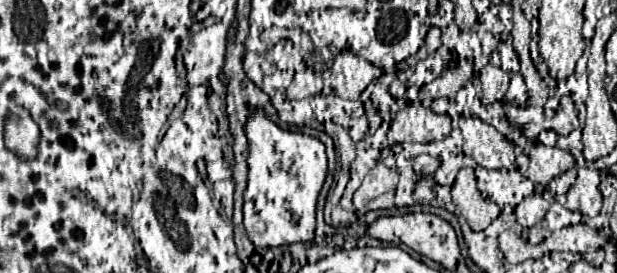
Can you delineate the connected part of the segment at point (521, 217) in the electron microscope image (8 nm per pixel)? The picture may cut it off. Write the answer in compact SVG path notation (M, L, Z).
M526 198L524 199L514 210L517 222L521 224L522 227L529 228L533 227L539 223L547 210L550 208L555 208L556 199L552 200L553 206L549 206L549 202L541 202L545 200L543 198Z

